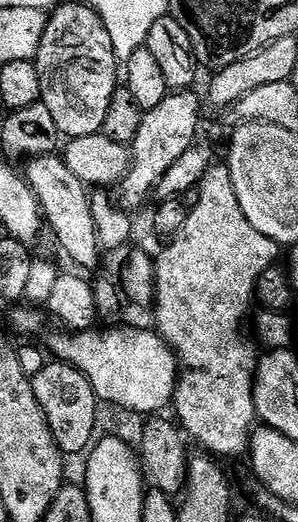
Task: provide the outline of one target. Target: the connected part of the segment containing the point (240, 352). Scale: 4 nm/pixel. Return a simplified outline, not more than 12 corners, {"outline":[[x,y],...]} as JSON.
{"outline":[[206,170],[154,260],[175,419],[243,457],[258,352],[240,333],[282,248]]}

